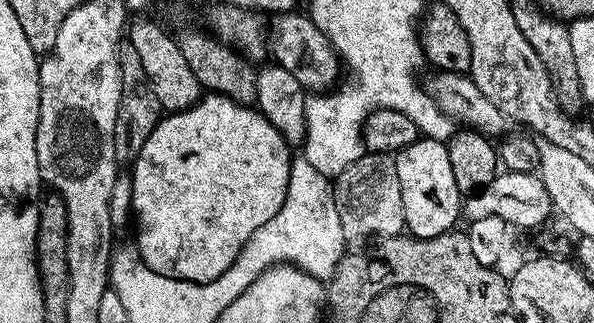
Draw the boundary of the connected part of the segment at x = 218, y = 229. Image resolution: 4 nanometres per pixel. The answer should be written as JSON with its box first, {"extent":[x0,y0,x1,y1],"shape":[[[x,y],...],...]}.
{"extent":[130,93,294,284],"shape":[[[205,93],[197,105],[161,117],[156,123],[154,132],[150,132],[146,144],[142,144],[140,151],[134,155],[133,162],[136,163],[130,167],[132,175],[131,217],[134,219],[134,226],[136,222],[134,241],[140,259],[151,270],[167,278],[186,280],[190,284],[196,284],[196,282],[207,284],[210,280],[218,280],[218,276],[222,276],[222,272],[226,272],[226,268],[230,268],[230,264],[234,264],[234,260],[239,258],[246,240],[250,240],[250,236],[254,236],[258,228],[268,225],[278,212],[278,208],[282,208],[282,200],[286,200],[286,188],[290,184],[290,168],[294,157],[293,151],[288,150],[291,150],[290,143],[281,136],[278,128],[274,128],[274,124],[270,124],[270,120],[264,118],[259,109],[243,102],[230,100],[224,94]]]}

